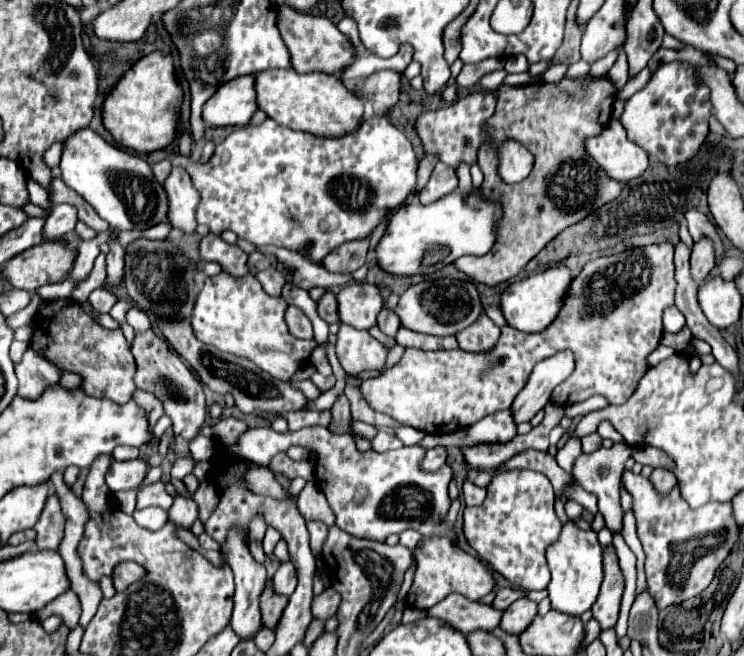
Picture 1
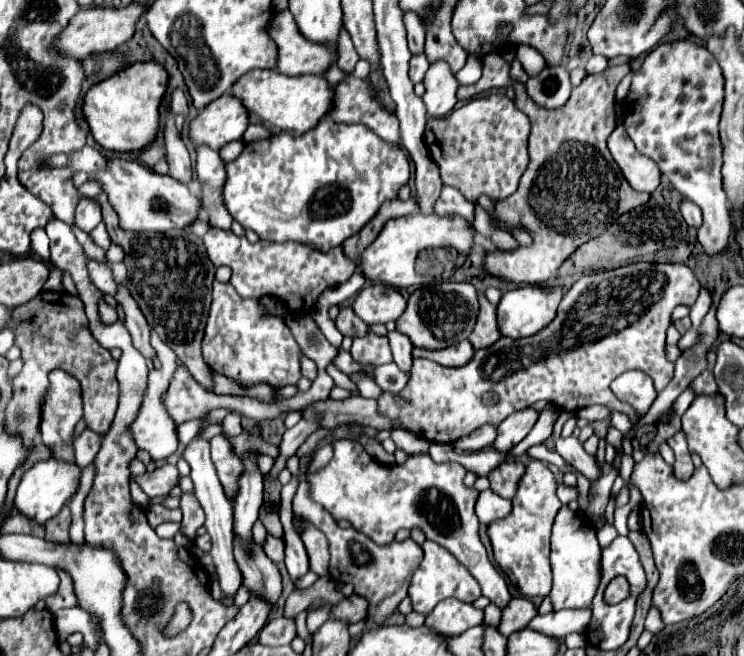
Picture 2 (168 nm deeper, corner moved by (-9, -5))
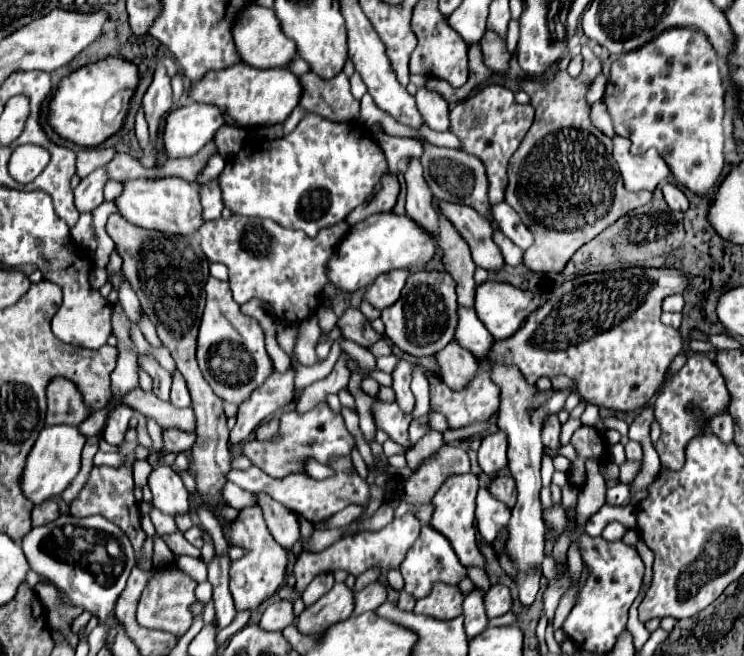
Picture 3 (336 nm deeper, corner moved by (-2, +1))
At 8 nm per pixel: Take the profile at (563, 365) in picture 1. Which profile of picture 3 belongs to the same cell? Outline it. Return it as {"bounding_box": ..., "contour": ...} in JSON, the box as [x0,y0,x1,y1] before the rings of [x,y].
{"bounding_box":[478,431,508,477],"contour":[[[500,431],[482,439],[482,445],[478,449],[478,465],[484,475],[494,477],[506,467],[506,463],[508,463],[508,459],[506,459],[508,443],[506,441],[508,441],[506,433],[500,433]]]}

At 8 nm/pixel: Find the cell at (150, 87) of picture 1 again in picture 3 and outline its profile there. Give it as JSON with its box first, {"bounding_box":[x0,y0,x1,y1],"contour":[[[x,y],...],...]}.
{"bounding_box":[46,56,138,147],"contour":[[[109,56],[84,65],[58,83],[58,89],[48,103],[46,121],[58,137],[80,147],[96,147],[120,131],[128,113],[128,101],[138,85],[138,79],[136,65],[119,57]]]}

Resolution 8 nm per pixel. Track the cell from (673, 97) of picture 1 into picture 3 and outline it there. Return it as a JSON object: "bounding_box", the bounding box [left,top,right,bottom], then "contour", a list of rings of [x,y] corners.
{"bounding_box":[602,27,724,193],"contour":[[[674,27],[664,31],[648,45],[616,57],[610,67],[610,77],[606,81],[602,101],[608,107],[616,135],[628,137],[632,141],[632,153],[640,155],[646,149],[656,147],[660,157],[668,161],[668,167],[672,169],[672,175],[678,183],[686,185],[694,193],[708,193],[716,187],[724,165],[724,85],[718,55],[702,31],[690,27]]]}

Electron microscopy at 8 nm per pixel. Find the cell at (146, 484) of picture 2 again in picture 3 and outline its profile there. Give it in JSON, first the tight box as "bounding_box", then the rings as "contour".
{"bounding_box":[148,467,190,517],"contour":[[[156,467],[148,477],[148,485],[152,489],[152,503],[162,513],[176,517],[190,511],[188,491],[180,475],[170,467]]]}

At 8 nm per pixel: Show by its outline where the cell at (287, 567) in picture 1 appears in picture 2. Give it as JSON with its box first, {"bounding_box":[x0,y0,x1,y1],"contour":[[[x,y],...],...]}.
{"bounding_box":[283,517,309,583],"contour":[[[293,517],[287,519],[287,525],[283,525],[283,529],[285,529],[285,543],[287,543],[285,565],[295,583],[309,571],[309,557],[307,557],[307,551],[299,533],[293,529]]]}

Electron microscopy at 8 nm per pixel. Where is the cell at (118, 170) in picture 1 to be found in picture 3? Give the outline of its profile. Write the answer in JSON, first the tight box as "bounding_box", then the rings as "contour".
{"bounding_box":[116,177,204,235],"contour":[[[164,177],[164,179],[134,179],[124,183],[122,195],[116,199],[120,215],[138,225],[142,229],[154,229],[170,235],[194,235],[200,225],[204,225],[200,195],[194,185],[180,177]]]}

